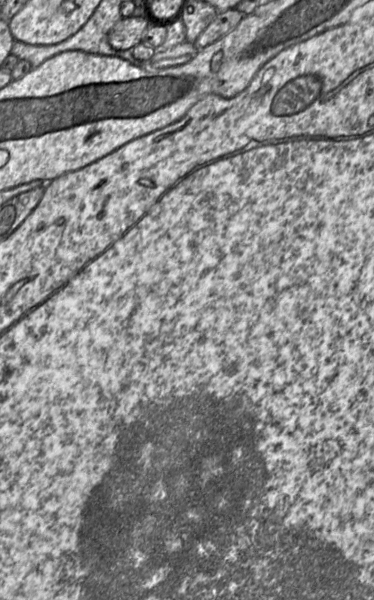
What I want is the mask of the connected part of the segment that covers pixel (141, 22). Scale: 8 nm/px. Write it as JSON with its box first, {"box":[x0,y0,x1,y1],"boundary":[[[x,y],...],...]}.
{"box":[108,17,150,51],"boundary":[[[122,17],[108,34],[108,42],[118,51],[131,50],[142,42],[150,23],[141,17]]]}

